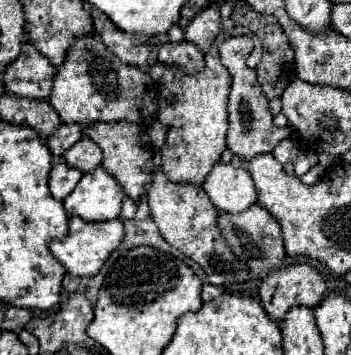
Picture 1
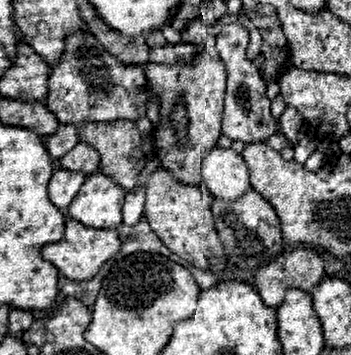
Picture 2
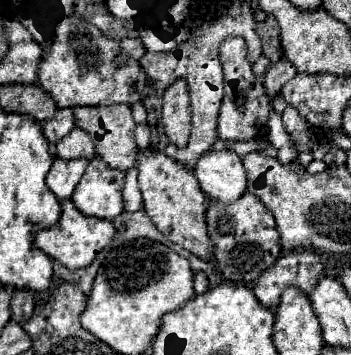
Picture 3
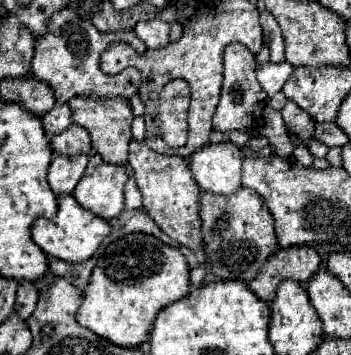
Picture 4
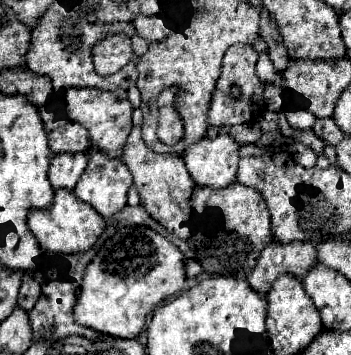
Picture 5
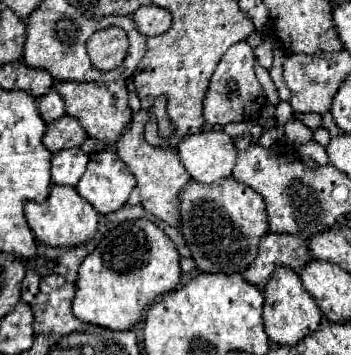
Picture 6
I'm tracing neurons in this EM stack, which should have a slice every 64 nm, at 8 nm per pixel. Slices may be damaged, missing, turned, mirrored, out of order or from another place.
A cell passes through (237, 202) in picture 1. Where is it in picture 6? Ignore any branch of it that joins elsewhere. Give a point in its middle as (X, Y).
(209, 157)

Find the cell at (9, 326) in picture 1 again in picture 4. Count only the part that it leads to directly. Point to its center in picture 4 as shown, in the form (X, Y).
(28, 295)

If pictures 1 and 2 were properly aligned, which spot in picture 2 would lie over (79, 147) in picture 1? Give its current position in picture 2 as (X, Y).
(79, 156)

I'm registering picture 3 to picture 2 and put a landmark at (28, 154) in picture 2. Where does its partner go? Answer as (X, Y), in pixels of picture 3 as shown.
(28, 145)

